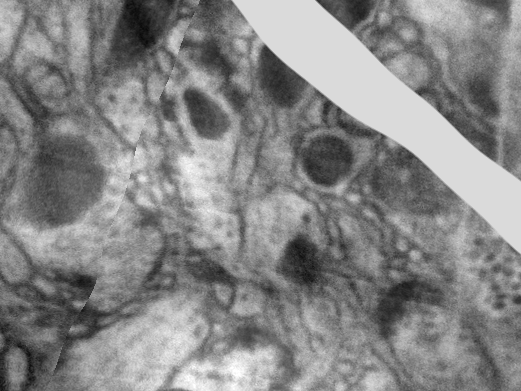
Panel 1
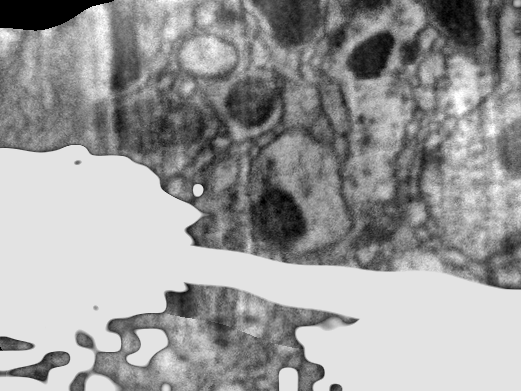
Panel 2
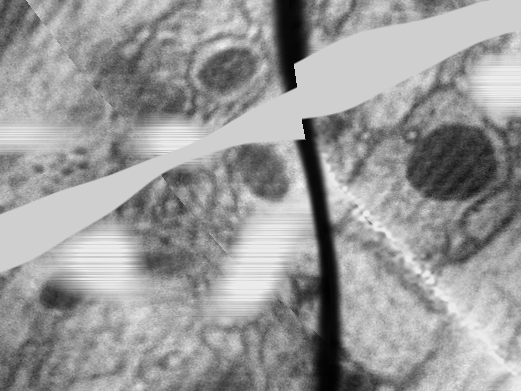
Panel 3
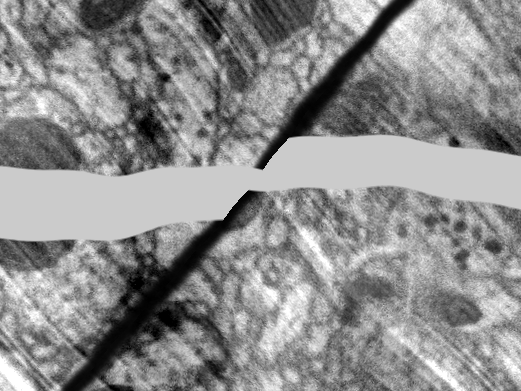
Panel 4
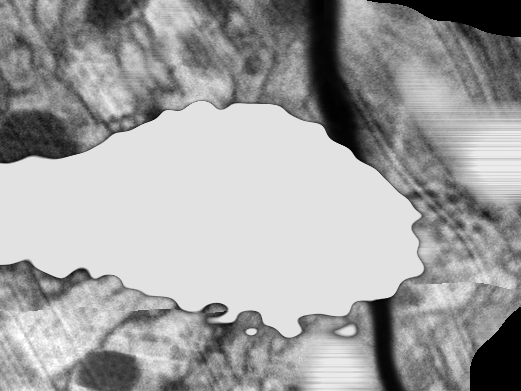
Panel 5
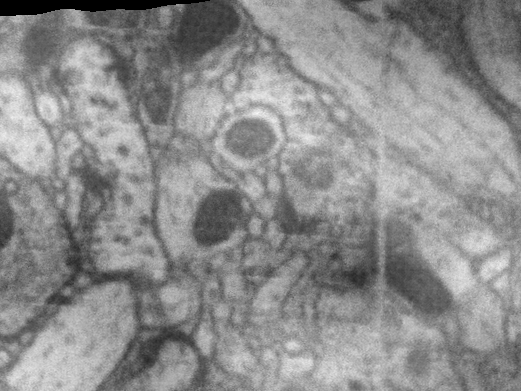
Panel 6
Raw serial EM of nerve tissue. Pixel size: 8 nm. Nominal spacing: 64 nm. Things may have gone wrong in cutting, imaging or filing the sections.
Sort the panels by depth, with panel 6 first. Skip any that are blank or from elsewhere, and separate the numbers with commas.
6, 3, 4, 5, 1, 2

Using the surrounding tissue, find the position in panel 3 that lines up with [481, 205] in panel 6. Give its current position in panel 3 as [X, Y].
[0, 162]

